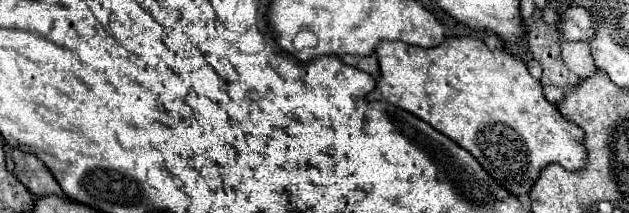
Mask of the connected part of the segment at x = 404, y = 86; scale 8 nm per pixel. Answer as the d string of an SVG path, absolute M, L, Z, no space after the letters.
M465 35L445 39L437 47L381 41L375 49L375 55L379 59L381 77L377 81L377 89L370 92L366 99L377 101L383 97L383 101L427 121L431 127L467 149L491 177L499 179L505 189L509 189L517 197L529 193L533 181L539 175L539 169L549 163L559 163L569 171L581 169L585 165L583 131L575 123L565 121L557 107L543 97L541 83L529 75L527 65L507 49L489 49L481 39Z

